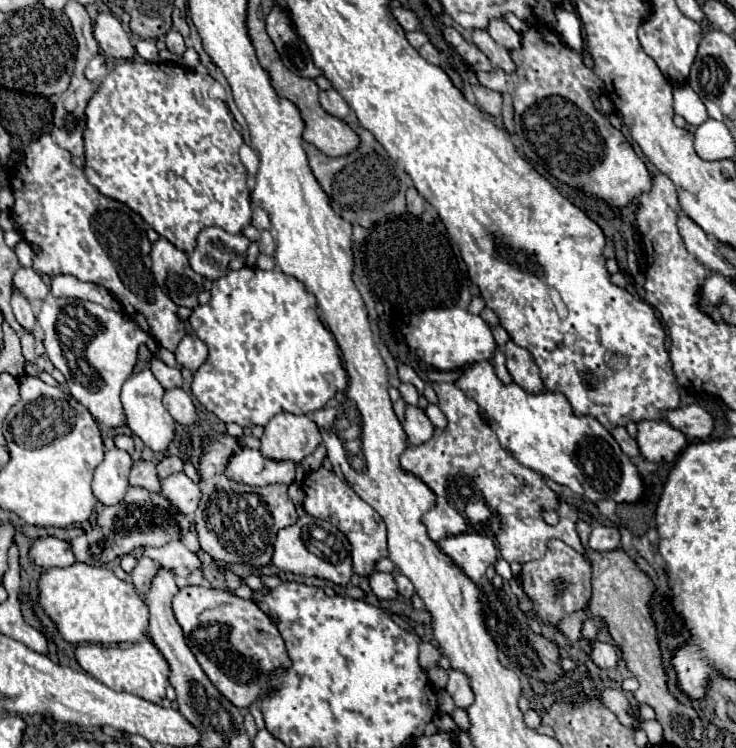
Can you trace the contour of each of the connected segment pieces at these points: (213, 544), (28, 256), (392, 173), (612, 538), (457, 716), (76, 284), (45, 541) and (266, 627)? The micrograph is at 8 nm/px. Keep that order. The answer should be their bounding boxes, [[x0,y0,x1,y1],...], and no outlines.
[[194,436,298,566],[14,240,32,268],[304,122,408,226],[588,526,620,552],[449,708,470,732],[50,276,122,310],[28,536,74,568],[172,586,290,708]]

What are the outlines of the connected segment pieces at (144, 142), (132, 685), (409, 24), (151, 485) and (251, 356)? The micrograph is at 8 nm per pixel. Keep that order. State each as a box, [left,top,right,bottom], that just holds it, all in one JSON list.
[[86,60,252,252],[75,640,168,704],[394,8,418,32],[128,462,160,494],[190,266,346,426]]

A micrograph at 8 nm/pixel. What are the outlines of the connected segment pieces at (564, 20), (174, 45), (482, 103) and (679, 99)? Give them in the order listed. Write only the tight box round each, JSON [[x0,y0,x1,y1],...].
[[556,6,584,52],[166,28,186,56],[474,86,502,116],[674,84,708,126]]

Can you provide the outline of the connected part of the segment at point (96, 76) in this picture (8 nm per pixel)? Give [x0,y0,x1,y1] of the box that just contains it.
[84,54,106,82]

